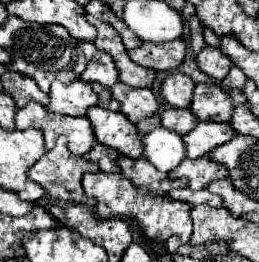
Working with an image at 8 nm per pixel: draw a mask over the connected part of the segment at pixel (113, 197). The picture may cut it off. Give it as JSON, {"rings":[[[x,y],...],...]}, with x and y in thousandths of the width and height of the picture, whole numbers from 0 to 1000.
{"rings":[[[336,660],[320,668],[320,721],[336,752],[359,752],[375,767],[367,805],[390,836],[429,836],[429,828],[467,828],[467,836],[521,836],[544,889],[598,920],[598,927],[637,927],[653,905],[683,897],[699,912],[699,927],[730,927],[737,912],[737,828],[730,828],[730,782],[722,775],[691,775],[668,760],[629,752],[598,752],[598,744],[544,744],[544,729],[529,729],[514,714],[514,698],[475,668],[475,660]]]}

